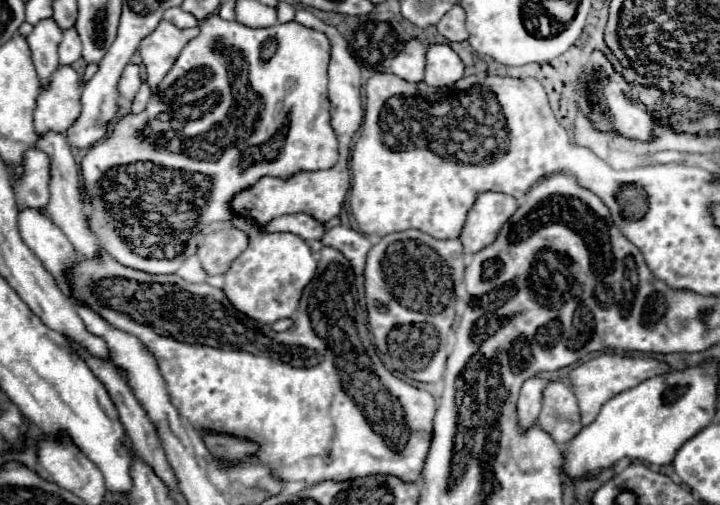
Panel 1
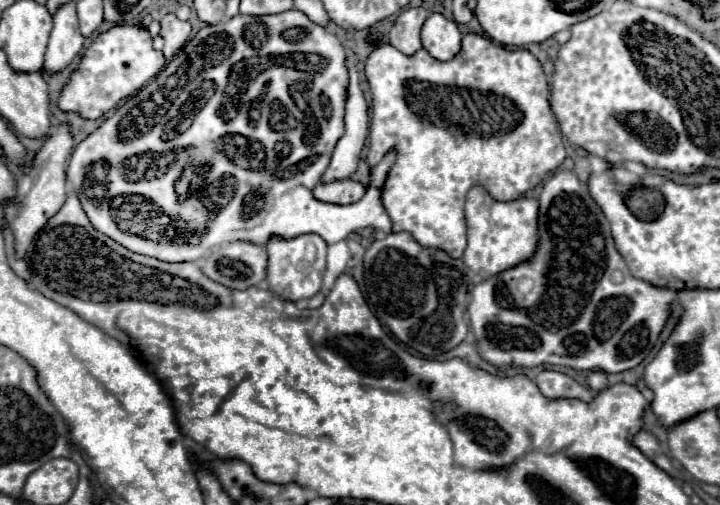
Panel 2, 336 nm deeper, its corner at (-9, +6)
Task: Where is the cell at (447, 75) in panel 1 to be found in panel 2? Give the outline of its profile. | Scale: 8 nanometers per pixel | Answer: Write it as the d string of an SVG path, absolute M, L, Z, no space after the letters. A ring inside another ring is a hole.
M432 14L422 26L422 46L432 58L448 62L462 48L462 32L454 20L444 18L442 14Z

